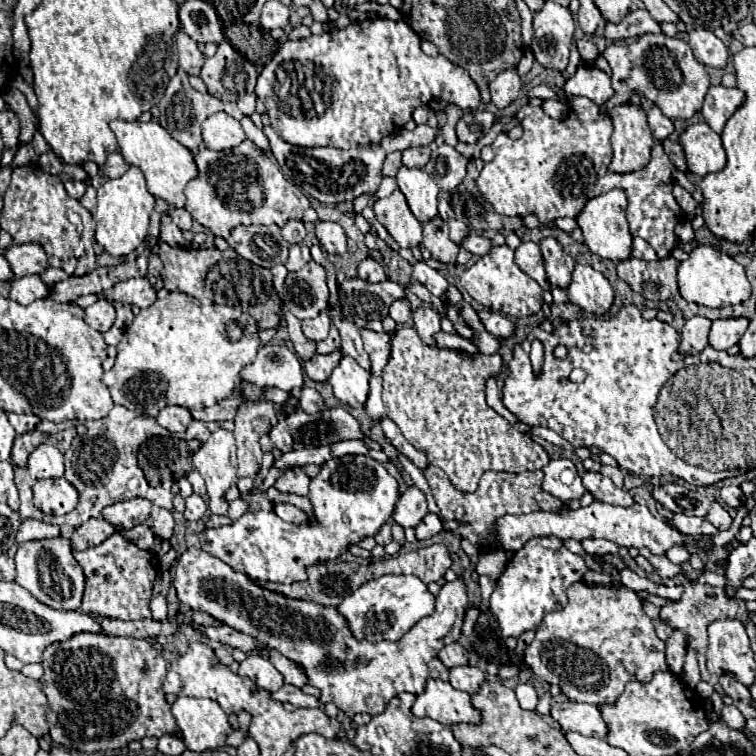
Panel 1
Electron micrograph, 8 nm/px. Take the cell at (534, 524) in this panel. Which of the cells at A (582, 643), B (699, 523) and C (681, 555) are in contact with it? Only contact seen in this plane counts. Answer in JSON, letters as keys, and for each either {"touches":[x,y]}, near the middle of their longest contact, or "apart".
{"A":"apart","B":{"touches":[687,534]},"C":{"touches":[674,546]}}

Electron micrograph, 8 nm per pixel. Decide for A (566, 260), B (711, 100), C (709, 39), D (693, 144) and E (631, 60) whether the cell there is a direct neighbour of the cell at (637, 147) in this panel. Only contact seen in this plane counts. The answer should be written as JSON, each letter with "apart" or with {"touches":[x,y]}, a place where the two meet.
{"A":"apart","B":"apart","C":"apart","D":"apart","E":{"touches":[618,104]}}

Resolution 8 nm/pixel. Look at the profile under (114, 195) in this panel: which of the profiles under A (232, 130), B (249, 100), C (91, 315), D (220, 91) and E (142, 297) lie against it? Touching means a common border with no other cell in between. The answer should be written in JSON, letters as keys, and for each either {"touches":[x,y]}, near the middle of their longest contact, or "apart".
{"A":"apart","B":"apart","C":"apart","D":"apart","E":"apart"}

